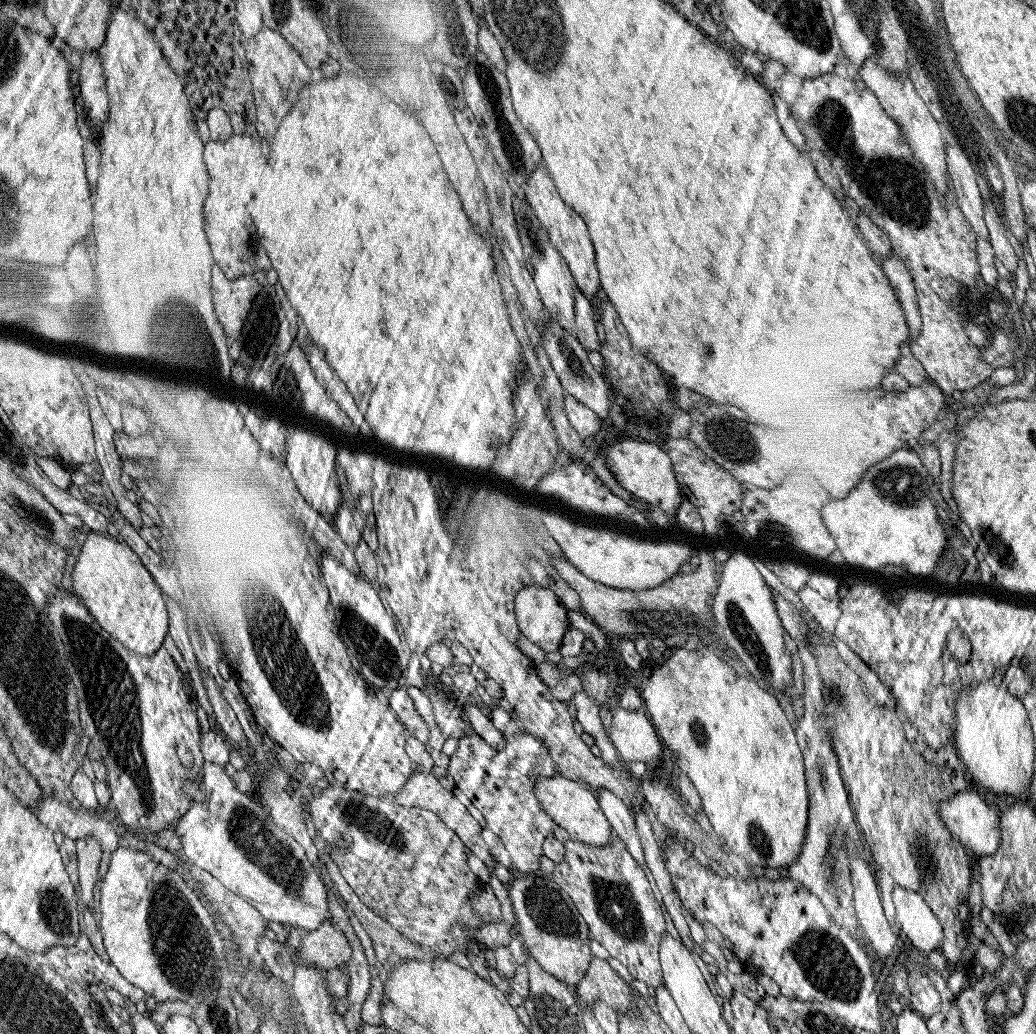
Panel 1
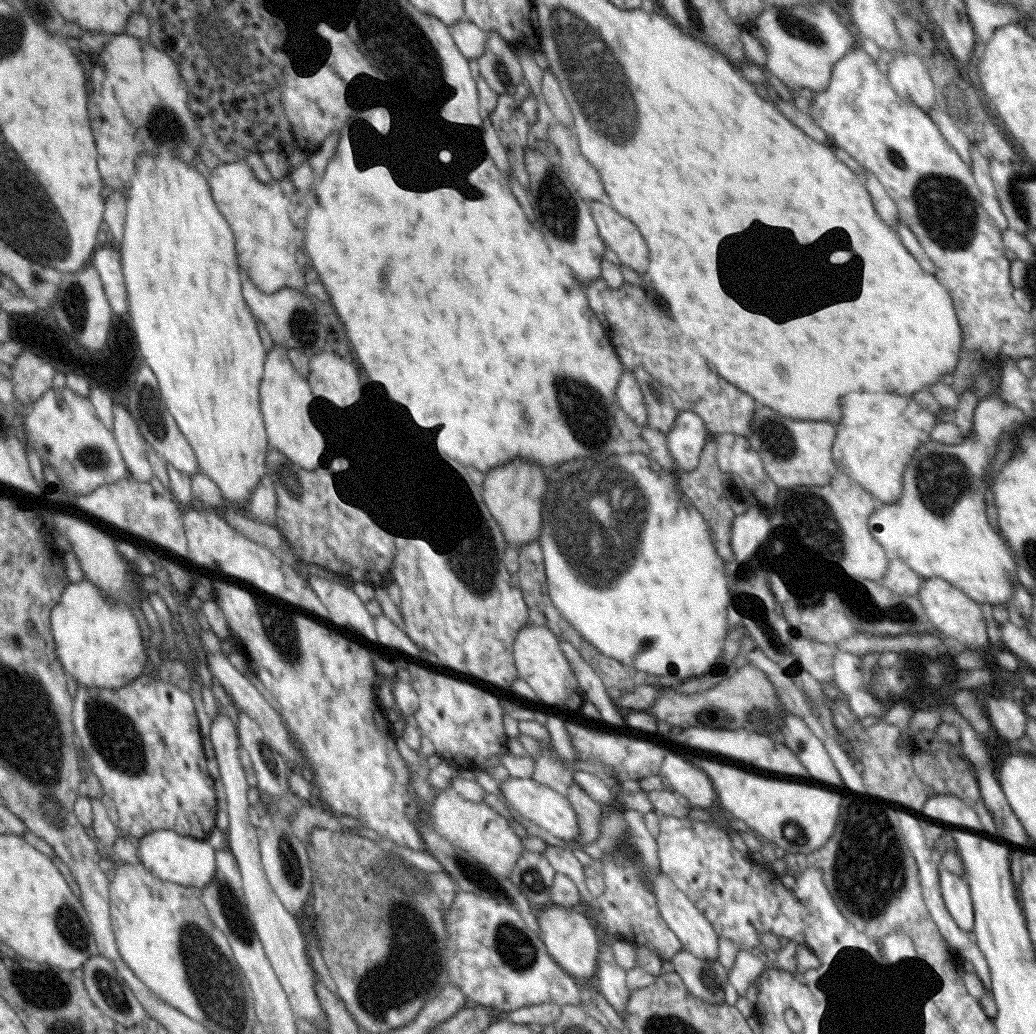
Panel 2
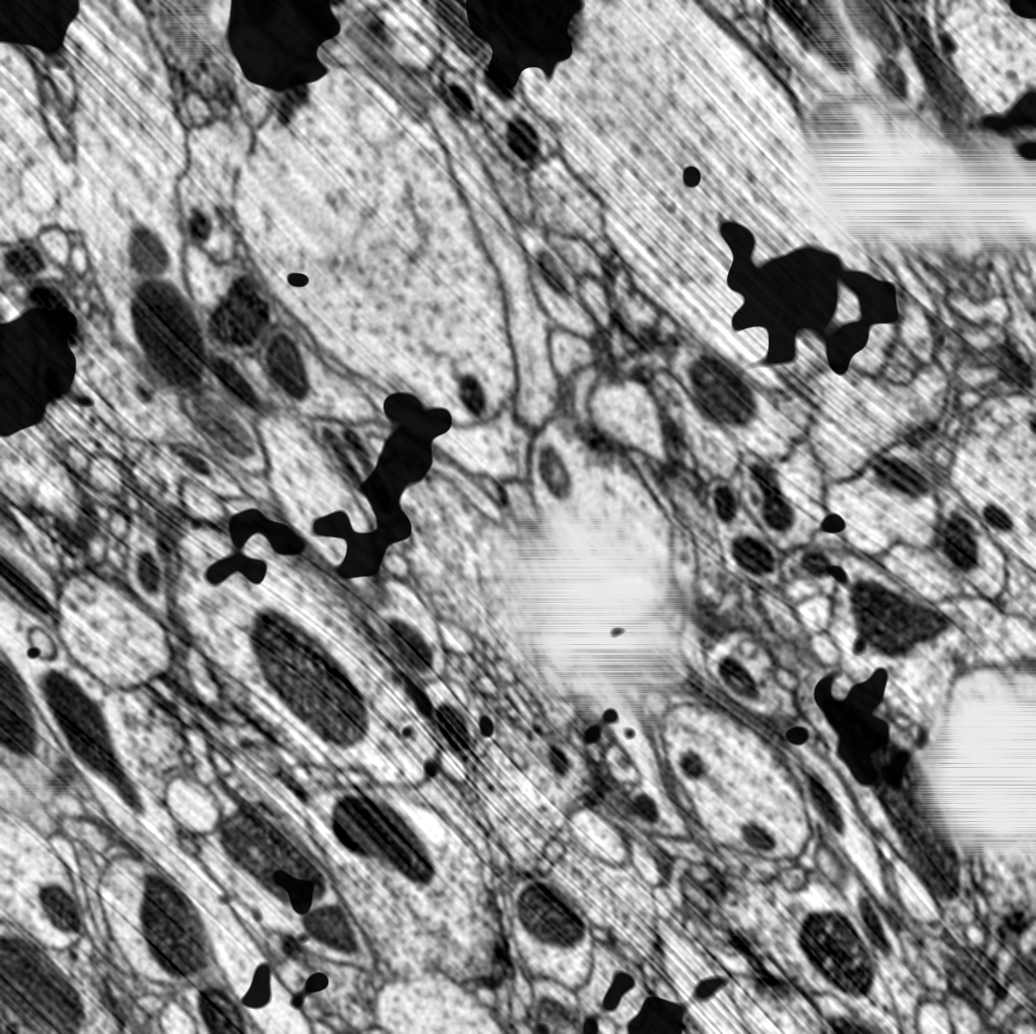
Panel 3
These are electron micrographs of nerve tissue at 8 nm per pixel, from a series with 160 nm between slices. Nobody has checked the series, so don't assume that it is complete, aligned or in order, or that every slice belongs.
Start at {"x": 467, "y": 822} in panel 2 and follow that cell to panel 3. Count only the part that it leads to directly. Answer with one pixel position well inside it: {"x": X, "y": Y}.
{"x": 440, "y": 792}

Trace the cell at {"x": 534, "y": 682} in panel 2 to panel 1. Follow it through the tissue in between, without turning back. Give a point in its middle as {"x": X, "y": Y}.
{"x": 539, "y": 616}

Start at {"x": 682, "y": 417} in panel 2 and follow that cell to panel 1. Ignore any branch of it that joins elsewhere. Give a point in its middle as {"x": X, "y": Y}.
{"x": 641, "y": 466}

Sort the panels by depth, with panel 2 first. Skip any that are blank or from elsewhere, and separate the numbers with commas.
2, 1, 3

